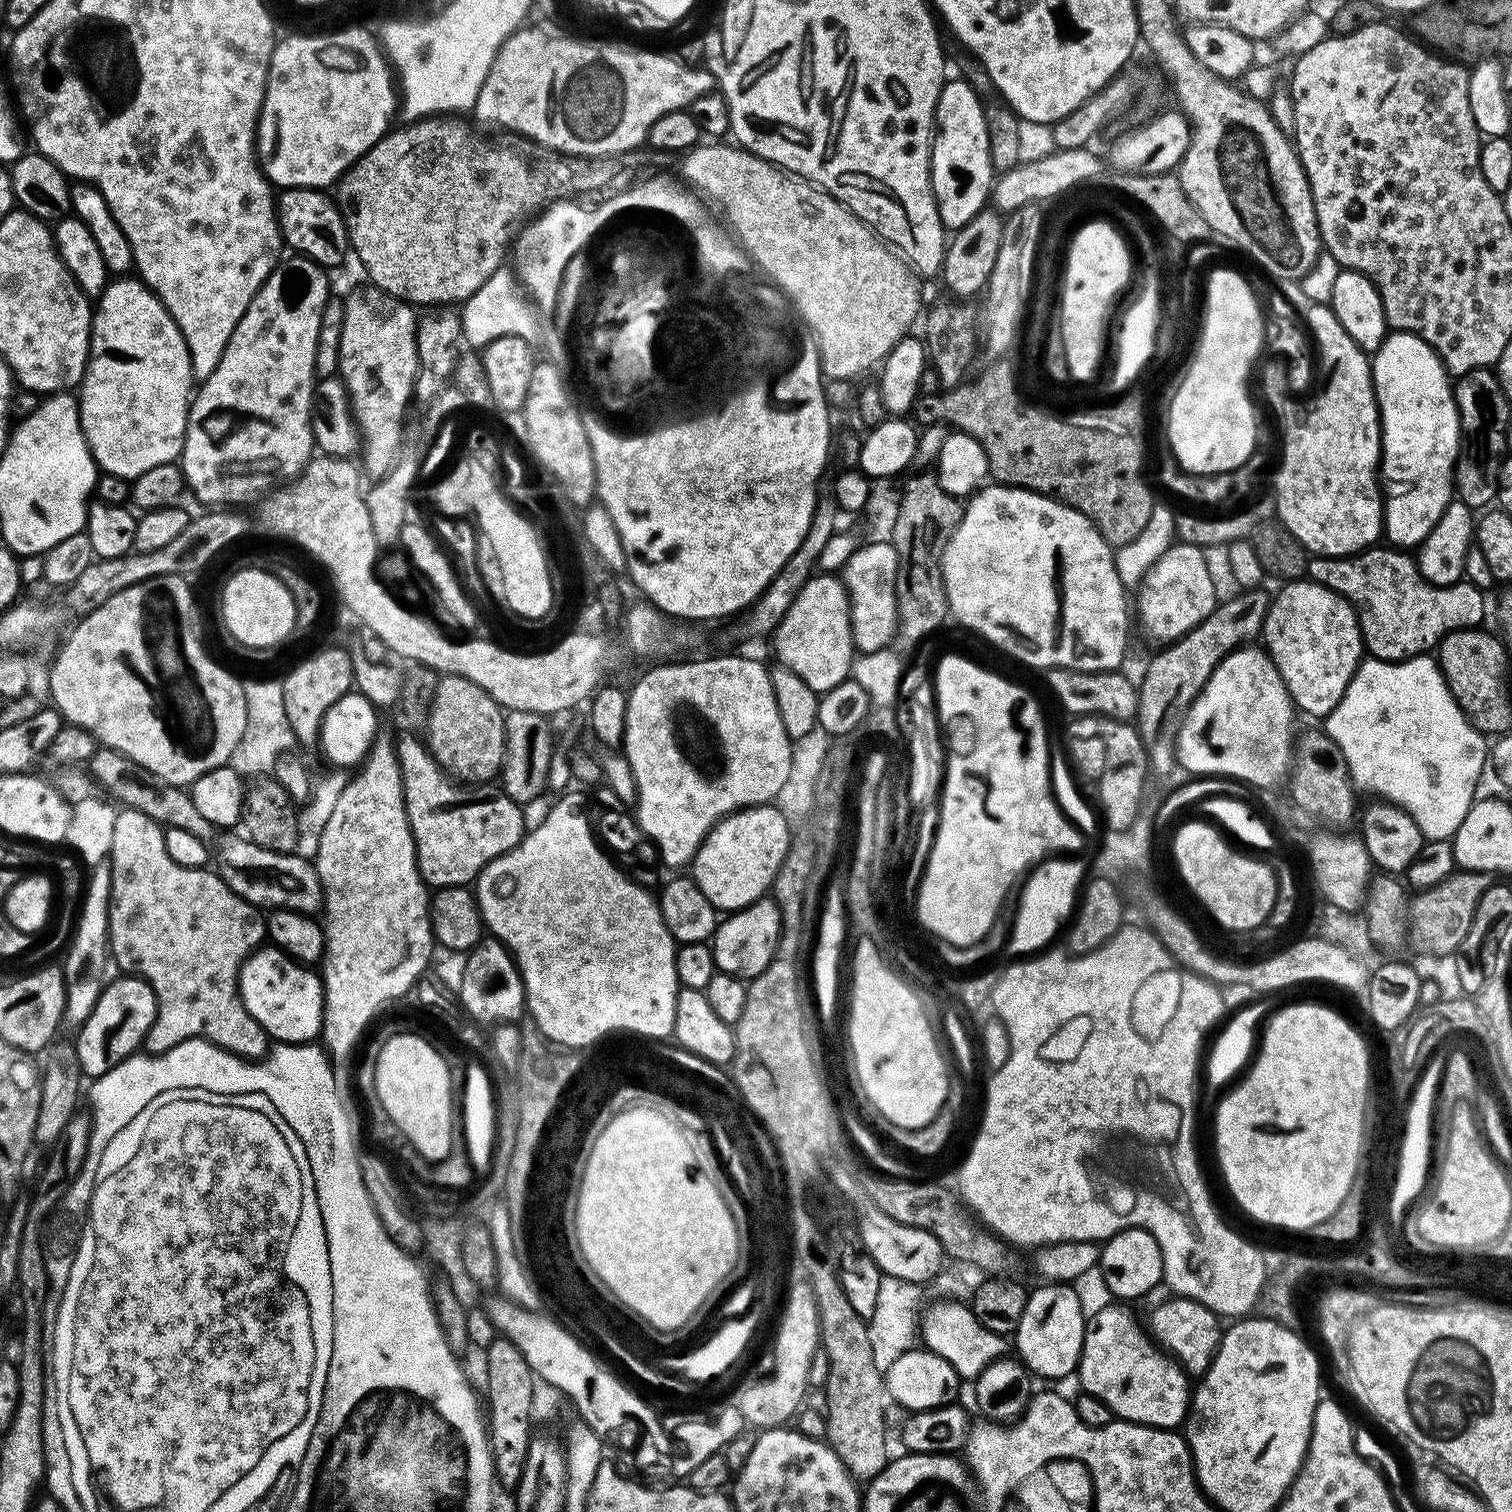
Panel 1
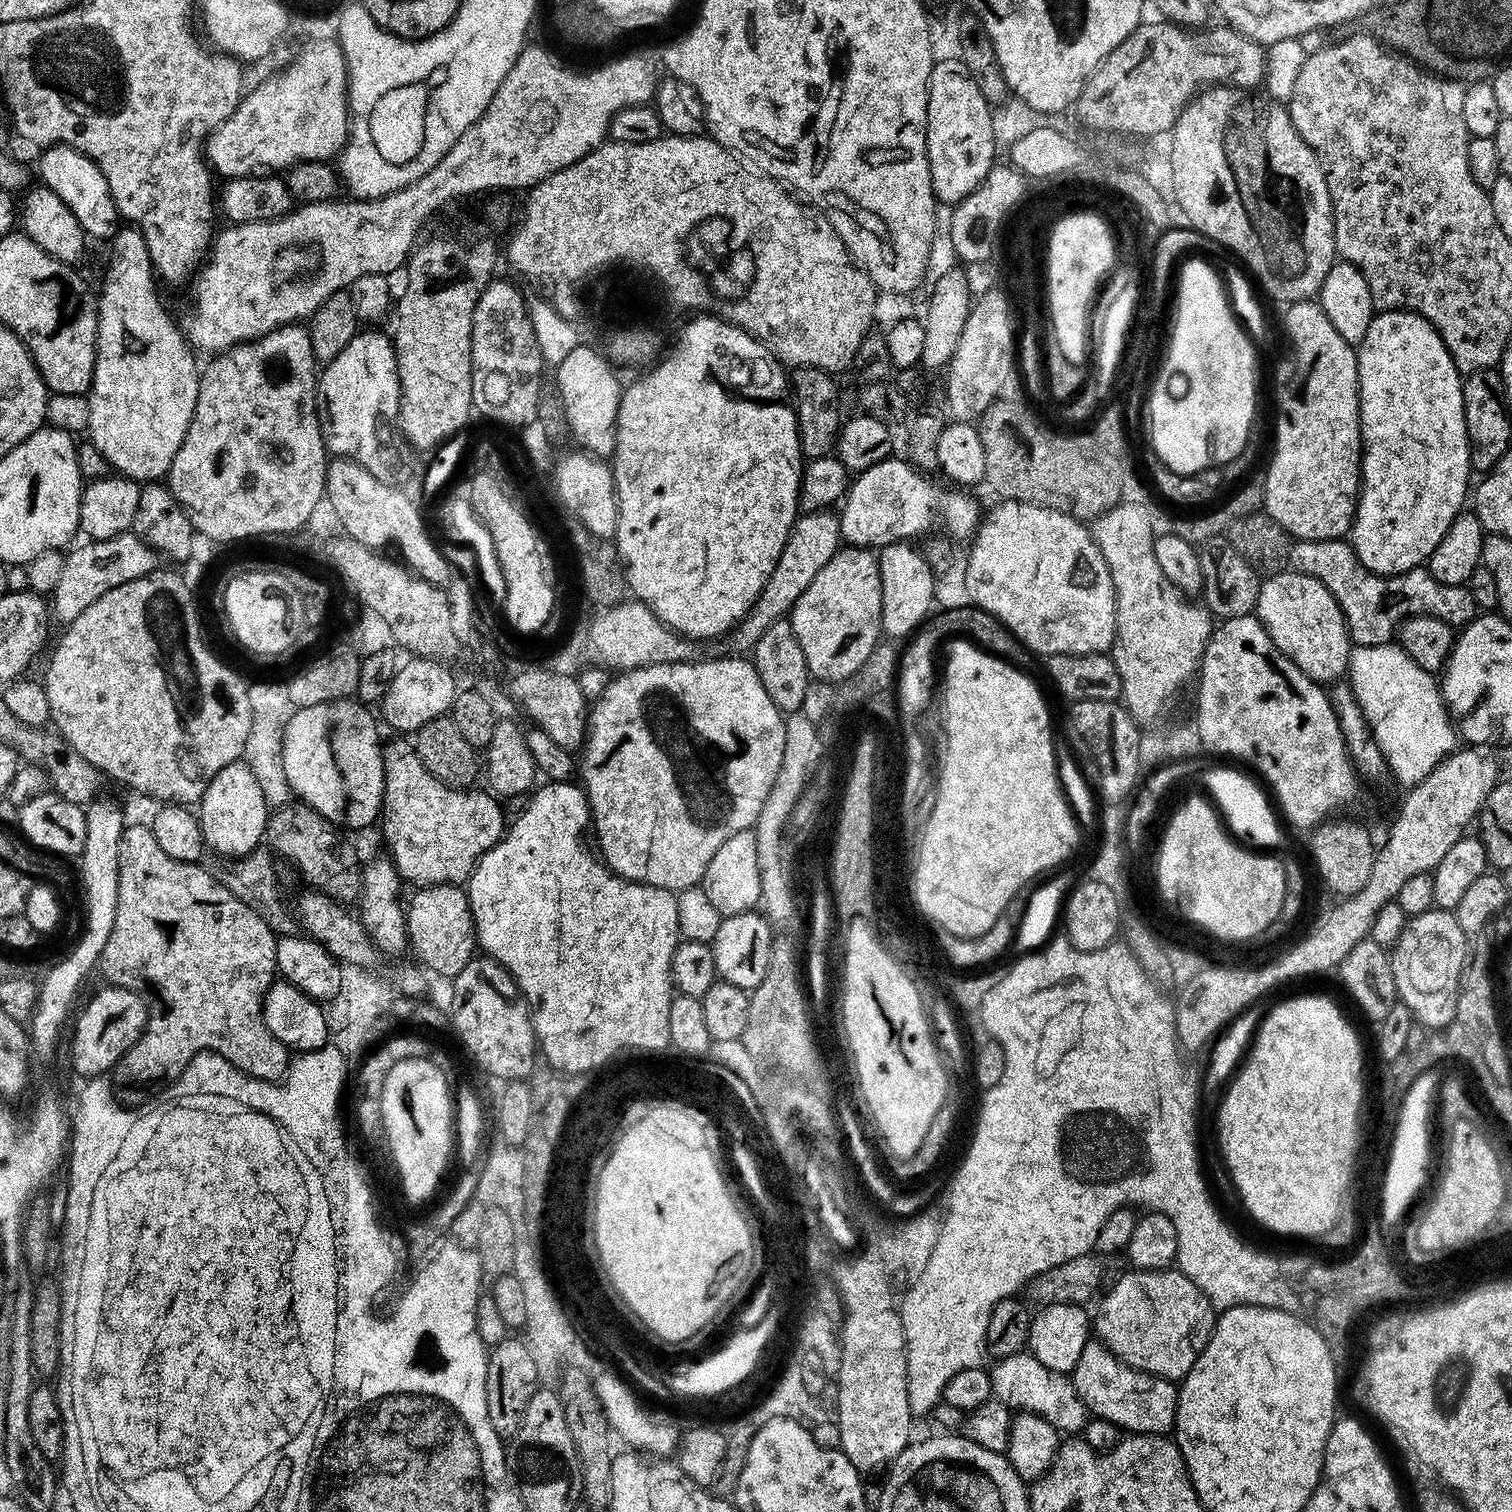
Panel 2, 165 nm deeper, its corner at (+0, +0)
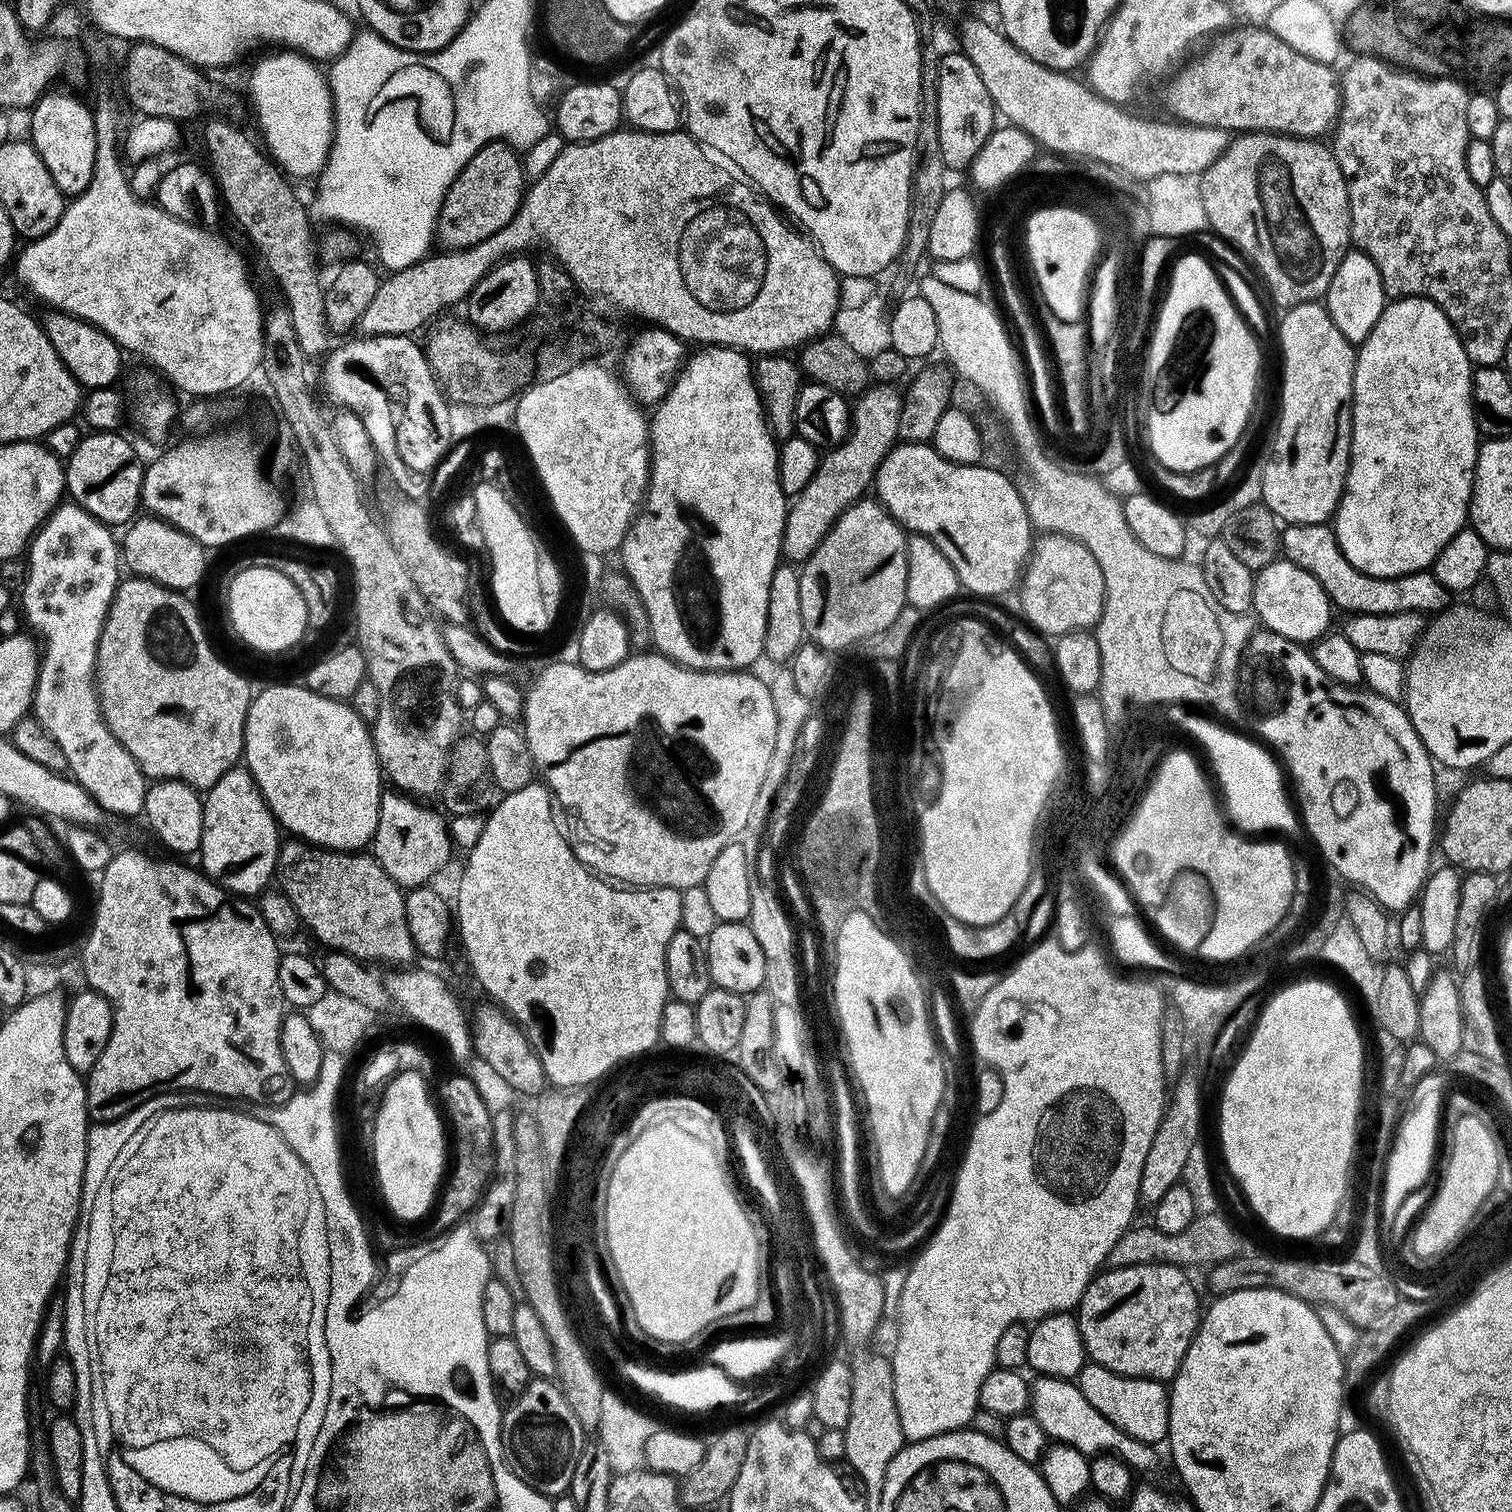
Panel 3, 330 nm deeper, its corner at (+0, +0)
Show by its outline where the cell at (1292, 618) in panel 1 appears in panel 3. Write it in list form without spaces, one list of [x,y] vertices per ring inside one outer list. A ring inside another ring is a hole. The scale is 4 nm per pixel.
[[[1279,558],[1255,573],[1254,602],[1252,612],[1265,629],[1290,638],[1296,644],[1311,645],[1333,627],[1334,605],[1326,590],[1302,566],[1294,566],[1289,560]]]

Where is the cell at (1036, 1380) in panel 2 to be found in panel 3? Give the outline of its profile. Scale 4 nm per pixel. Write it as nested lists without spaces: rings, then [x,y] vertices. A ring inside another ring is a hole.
[[[1037,1375],[1030,1384],[1030,1414],[1042,1426],[1049,1441],[1069,1444],[1085,1456],[1092,1458],[1097,1454],[1115,1454],[1137,1473],[1148,1472],[1156,1464],[1157,1449],[1151,1444],[1130,1438],[1114,1422],[1110,1422],[1082,1394],[1082,1390],[1071,1379],[1059,1376]]]

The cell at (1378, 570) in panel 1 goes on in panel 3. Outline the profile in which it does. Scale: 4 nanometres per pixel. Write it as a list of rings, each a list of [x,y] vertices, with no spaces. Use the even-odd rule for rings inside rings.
[[[1331,523],[1287,525],[1280,533],[1280,546],[1283,559],[1314,574],[1314,578],[1318,578],[1318,582],[1326,590],[1328,599],[1337,609],[1342,608],[1346,614],[1439,614],[1449,607],[1450,594],[1431,571],[1411,572],[1409,576],[1378,578],[1350,566],[1336,542],[1336,533]]]

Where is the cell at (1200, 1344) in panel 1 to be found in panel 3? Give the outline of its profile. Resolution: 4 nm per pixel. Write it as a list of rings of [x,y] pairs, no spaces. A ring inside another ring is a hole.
[[[1139,1264],[1138,1266],[1126,1266],[1125,1268],[1109,1267],[1109,1272],[1101,1271],[1092,1277],[1091,1282],[1086,1286],[1078,1305],[1078,1323],[1080,1325],[1080,1336],[1084,1340],[1084,1351],[1087,1359],[1093,1364],[1100,1364],[1106,1370],[1116,1372],[1120,1376],[1138,1376],[1145,1380],[1158,1380],[1161,1382],[1171,1381],[1180,1369],[1180,1363],[1184,1361],[1186,1350],[1190,1346],[1197,1328],[1200,1327],[1202,1319],[1202,1304],[1196,1297],[1196,1288],[1188,1281],[1188,1276],[1183,1267],[1175,1264]]]

